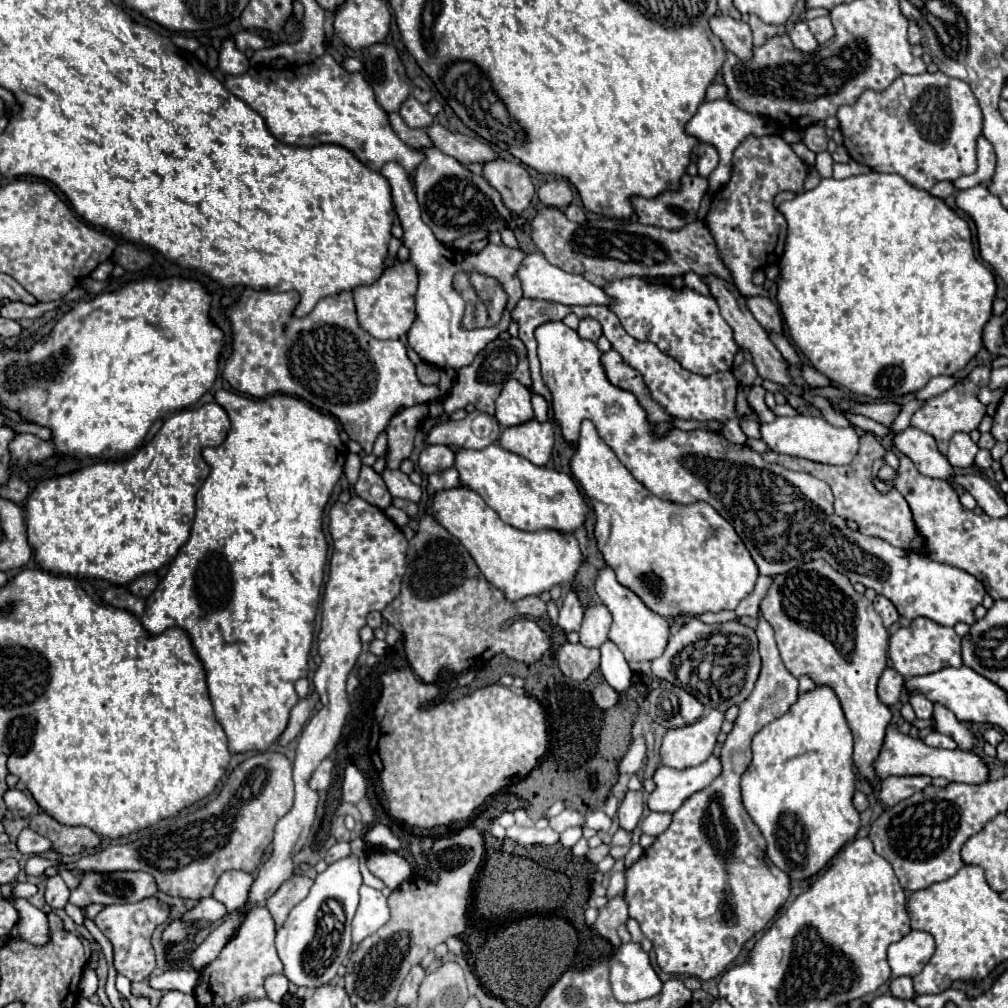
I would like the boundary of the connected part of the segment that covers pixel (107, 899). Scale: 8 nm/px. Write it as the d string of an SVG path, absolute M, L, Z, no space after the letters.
M118 871L118 873L84 873L80 887L72 891L70 903L86 907L90 903L136 903L158 893L156 881L144 871Z

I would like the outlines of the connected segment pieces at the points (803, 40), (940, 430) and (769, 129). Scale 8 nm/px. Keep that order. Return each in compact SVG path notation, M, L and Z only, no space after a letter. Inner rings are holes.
M798 21L792 31L790 31L790 39L794 43L796 49L800 49L802 53L812 53L818 49L818 41L814 39L814 35L810 33L808 25L804 21Z
M978 365L974 367L966 379L962 381L956 381L956 385L952 389L948 389L946 393L942 395L936 395L932 399L928 399L914 415L912 415L912 427L932 435L938 443L938 449L946 455L948 451L948 443L952 439L954 433L958 431L964 431L964 433L970 433L974 429L978 429L982 417L986 415L986 407L978 401L978 391L982 387L986 387L990 381L990 367L984 367L984 365Z
M720 99L720 101L710 101L710 103L702 103L696 111L696 115L686 123L684 131L690 137L696 137L700 143L712 145L718 155L720 155L720 165L714 169L714 173L708 177L708 191L716 193L720 187L724 187L730 179L730 163L732 163L732 151L748 137L748 135L770 135L774 133L774 125L770 125L766 119L762 117L754 117L746 111L740 111L736 105L732 105L728 99Z

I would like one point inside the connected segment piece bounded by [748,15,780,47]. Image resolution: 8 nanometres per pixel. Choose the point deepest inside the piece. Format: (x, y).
(762, 32)

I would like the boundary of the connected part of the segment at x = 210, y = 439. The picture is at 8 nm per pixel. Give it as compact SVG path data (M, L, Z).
M206 403L196 411L180 411L164 421L144 451L118 461L100 461L70 475L38 483L24 505L27 538L34 549L36 565L48 573L102 579L112 585L128 585L140 575L160 571L190 537L196 493L210 473L202 459L202 449L222 445L228 431L230 419L226 411L218 403Z

